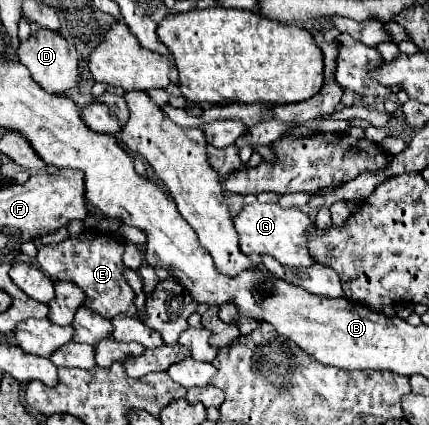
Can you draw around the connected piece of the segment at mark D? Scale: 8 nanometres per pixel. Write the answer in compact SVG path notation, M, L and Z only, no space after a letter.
M44 27L36 29L26 41L20 43L18 61L30 71L32 79L48 93L66 93L78 83L78 53L74 45L70 45L56 31L50 31Z

